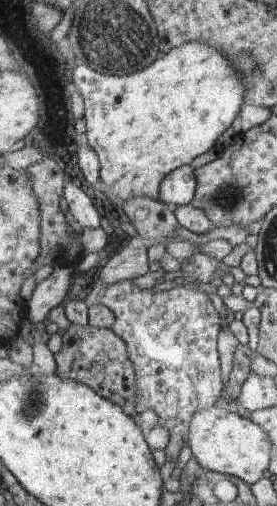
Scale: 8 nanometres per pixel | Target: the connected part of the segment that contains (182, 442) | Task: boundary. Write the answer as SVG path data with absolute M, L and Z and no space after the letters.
M195 253L188 260L184 260L183 271L180 272L183 281L188 279L188 284L178 281L177 287L166 291L152 292L152 289L140 288L135 279L120 281L112 286L106 286L102 278L98 277L94 282L89 295L83 296L84 302L89 307L96 304L108 306L116 314L116 322L113 326L114 334L120 336L128 345L128 352L136 371L136 384L139 392L136 394L136 410L138 416L146 410L154 410L160 416L158 426L169 431L169 441L165 448L168 461L177 462L180 450L189 446L192 418L196 412L202 412L212 408L218 398L224 392L226 375L221 366L221 354L219 349L219 336L224 328L220 314L214 308L212 298L202 290L207 283L210 274L221 276L217 273L220 264L212 256L204 253Z

